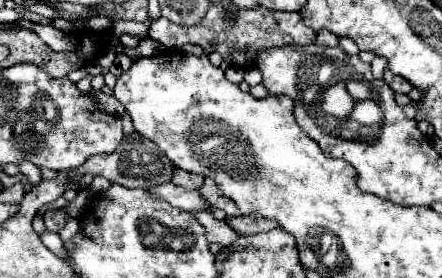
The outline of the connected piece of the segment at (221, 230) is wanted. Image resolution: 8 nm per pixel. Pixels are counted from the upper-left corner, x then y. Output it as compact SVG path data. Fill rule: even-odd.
M194 214L198 218L198 222L206 228L208 232L208 242L216 242L220 246L230 246L240 234L236 230L232 230L224 220L214 218L212 214Z

